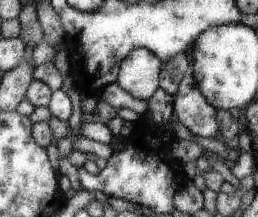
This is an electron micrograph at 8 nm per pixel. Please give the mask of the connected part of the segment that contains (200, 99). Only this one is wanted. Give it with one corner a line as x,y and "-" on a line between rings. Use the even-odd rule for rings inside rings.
186,74
183,80
180,80
175,93
174,107
176,120
186,132
216,138
217,108
205,98
193,74

